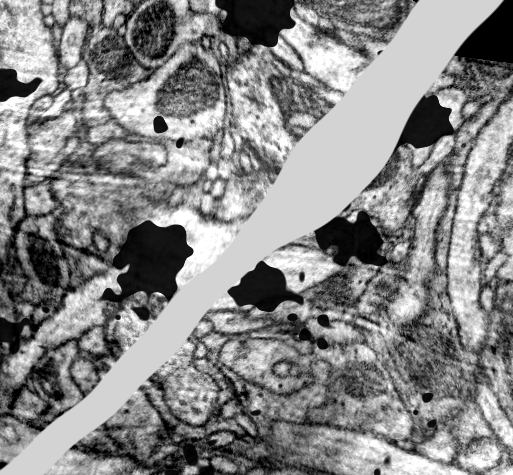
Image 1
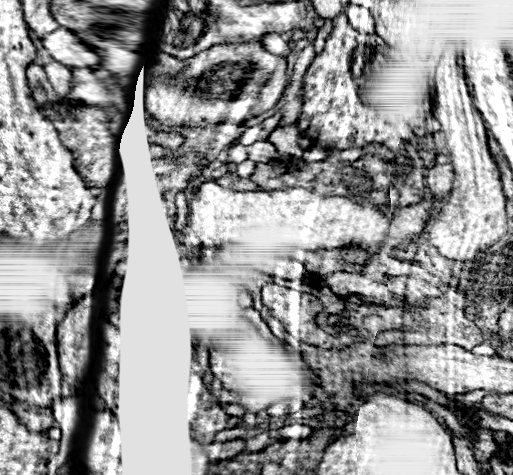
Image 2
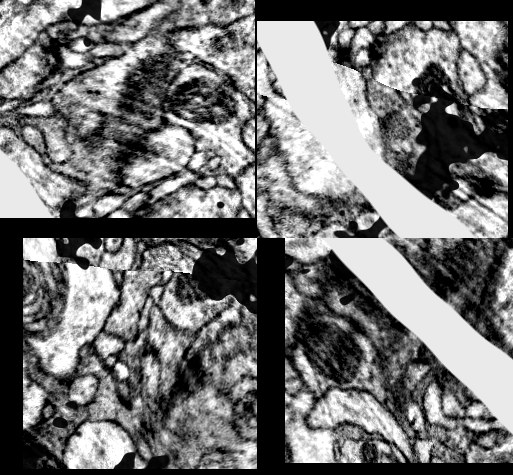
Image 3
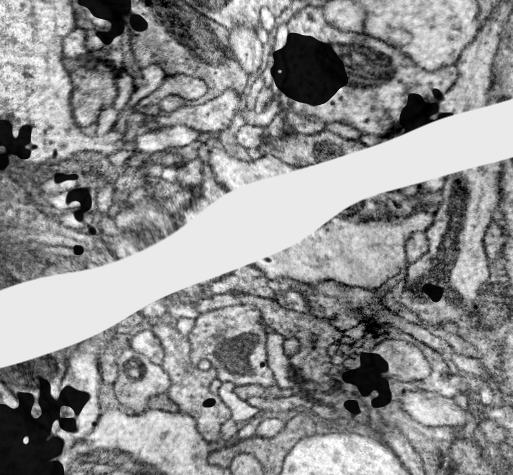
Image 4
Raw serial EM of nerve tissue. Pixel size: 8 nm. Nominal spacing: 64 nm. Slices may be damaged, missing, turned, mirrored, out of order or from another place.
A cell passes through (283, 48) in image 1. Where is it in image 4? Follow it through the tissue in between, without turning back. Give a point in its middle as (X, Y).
(341, 13)

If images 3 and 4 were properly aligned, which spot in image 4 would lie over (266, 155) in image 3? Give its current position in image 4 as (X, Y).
(323, 294)

